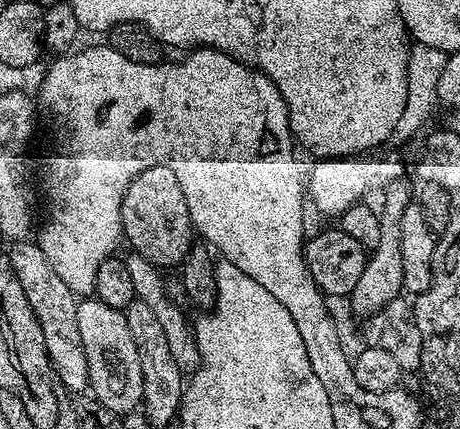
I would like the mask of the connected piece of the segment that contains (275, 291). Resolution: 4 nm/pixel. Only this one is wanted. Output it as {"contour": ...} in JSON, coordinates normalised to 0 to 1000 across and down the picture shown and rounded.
{"contour":[[[235,105],[222,110],[187,110],[163,114],[141,128],[128,128],[115,142],[117,149],[100,166],[100,177],[91,184],[91,214],[78,221],[80,238],[117,275],[117,287],[126,294],[126,305],[135,312],[135,324],[143,331],[143,354],[126,361],[117,371],[117,382],[109,389],[109,420],[100,427],[100,522],[91,529],[91,541],[78,548],[83,576],[104,599],[104,618],[122,627],[122,646],[157,674],[163,690],[187,692],[204,676],[209,655],[209,627],[217,627],[217,608],[241,601],[257,576],[257,564],[267,564],[265,545],[265,462],[278,441],[278,431],[313,394],[330,385],[357,385],[391,413],[391,441],[400,441],[400,459],[409,469],[409,497],[424,541],[430,538],[441,559],[480,601],[491,604],[522,636],[548,646],[557,664],[583,674],[617,720],[635,737],[635,751],[643,755],[643,767],[652,776],[652,795],[661,795],[661,814],[670,823],[670,851],[678,851],[678,869],[696,886],[696,897],[704,902],[735,902],[735,897],[774,897],[770,876],[770,848],[763,830],[752,830],[752,818],[743,811],[743,790],[735,783],[735,762],[726,755],[726,744],[717,737],[717,716],[711,690],[700,685],[700,676],[678,655],[678,636],[670,636],[665,615],[665,590],[661,583],[661,545],[657,548],[657,464],[661,473],[661,399],[648,392],[648,371],[639,364],[643,326],[630,301],[630,266],[622,254],[622,238],[613,219],[600,207],[600,198],[583,177],[567,166],[533,149],[522,138],[511,138],[507,128],[496,128],[485,119],[472,119],[465,110],[435,110],[415,117],[398,133],[389,147],[298,147],[278,142],[270,124],[252,124]]]}

